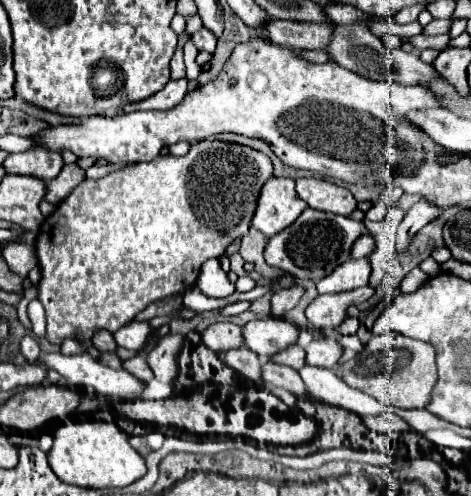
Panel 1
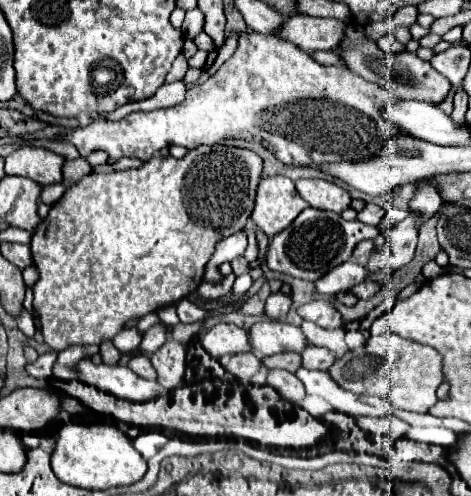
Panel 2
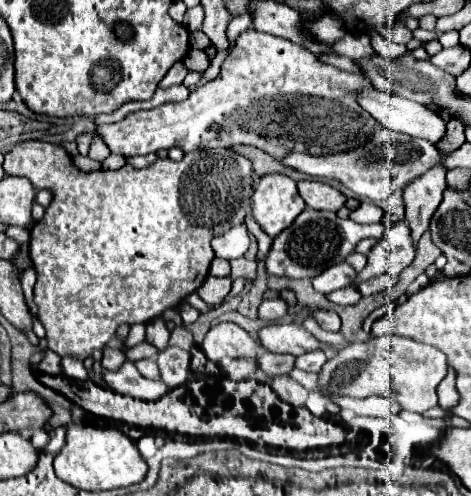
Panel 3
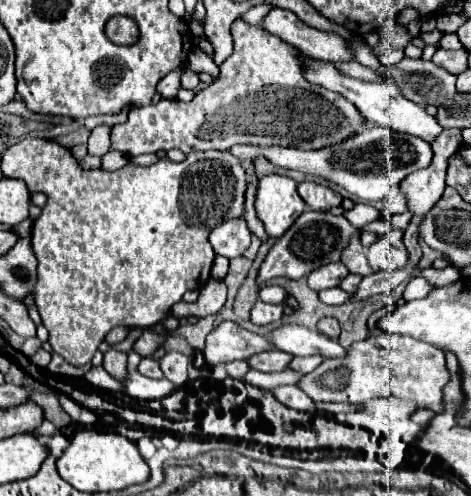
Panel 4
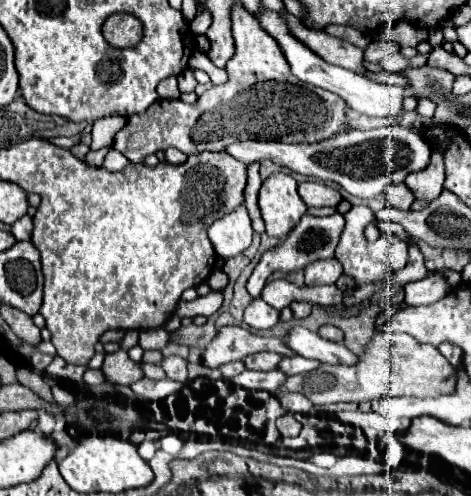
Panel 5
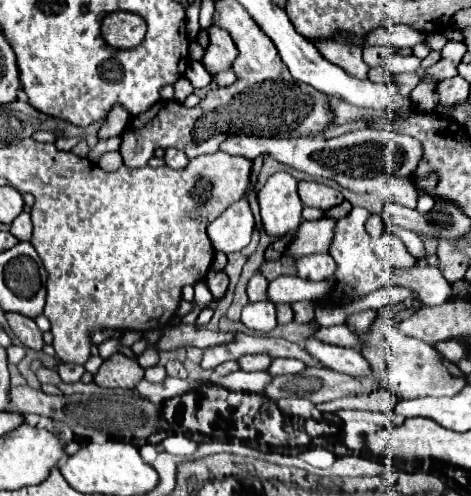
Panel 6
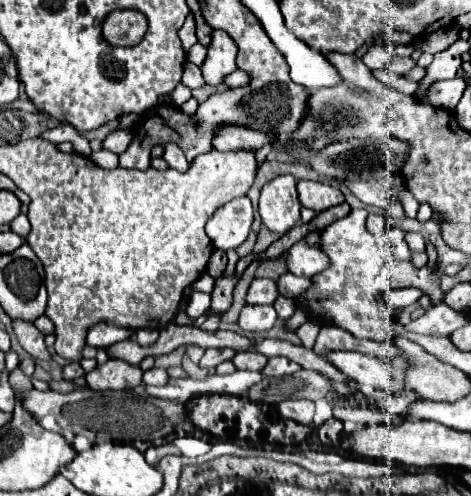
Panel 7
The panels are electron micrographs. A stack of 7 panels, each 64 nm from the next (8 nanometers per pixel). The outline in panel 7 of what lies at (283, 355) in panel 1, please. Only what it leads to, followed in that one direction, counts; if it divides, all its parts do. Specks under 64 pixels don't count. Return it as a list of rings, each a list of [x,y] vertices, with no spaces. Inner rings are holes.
[[[236,352],[232,358],[232,364],[238,370],[262,370],[264,364],[268,362],[268,358],[260,352]]]

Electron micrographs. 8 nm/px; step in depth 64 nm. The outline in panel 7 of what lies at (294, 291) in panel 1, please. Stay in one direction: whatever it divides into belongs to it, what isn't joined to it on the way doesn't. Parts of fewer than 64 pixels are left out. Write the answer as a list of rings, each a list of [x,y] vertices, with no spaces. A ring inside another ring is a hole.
[[[244,306],[238,318],[238,326],[246,332],[266,332],[278,322],[274,306]]]

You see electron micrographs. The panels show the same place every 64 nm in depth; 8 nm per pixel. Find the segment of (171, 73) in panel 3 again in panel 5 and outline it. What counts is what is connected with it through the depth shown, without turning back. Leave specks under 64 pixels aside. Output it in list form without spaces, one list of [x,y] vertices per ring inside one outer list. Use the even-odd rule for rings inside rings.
[[[170,78],[170,80],[164,80],[158,84],[158,94],[162,100],[178,100],[180,98],[180,92],[178,92],[178,82],[176,78]]]

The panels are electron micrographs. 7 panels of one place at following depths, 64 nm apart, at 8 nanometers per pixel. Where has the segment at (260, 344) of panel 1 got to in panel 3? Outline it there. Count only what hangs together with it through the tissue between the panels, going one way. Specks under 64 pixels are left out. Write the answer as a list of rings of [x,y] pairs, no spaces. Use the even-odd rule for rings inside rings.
[[[270,324],[258,332],[260,344],[278,354],[292,354],[302,356],[310,350],[330,350],[332,346],[314,338],[304,326],[300,324]]]

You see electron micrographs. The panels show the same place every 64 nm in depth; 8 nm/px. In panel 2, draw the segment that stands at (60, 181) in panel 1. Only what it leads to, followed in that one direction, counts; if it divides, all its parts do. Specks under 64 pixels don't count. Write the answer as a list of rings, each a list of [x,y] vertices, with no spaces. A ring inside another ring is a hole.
[[[86,158],[70,160],[70,162],[66,162],[66,180],[64,182],[72,184],[72,180],[80,180],[82,176],[86,176],[90,172],[92,172],[92,166],[88,164]],[[52,184],[52,186],[44,186],[42,188],[42,192],[40,192],[40,202],[44,202],[44,204],[48,204],[48,206],[52,206],[60,196],[64,194],[64,190],[62,190],[62,184]]]

